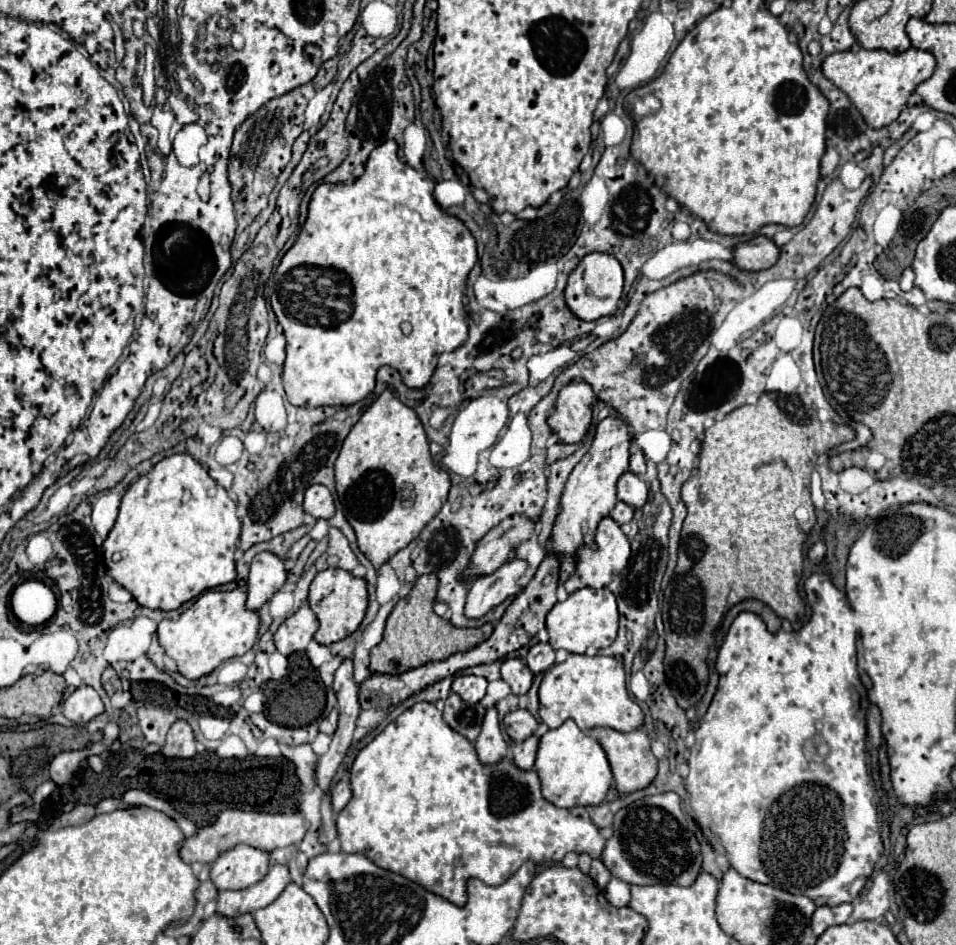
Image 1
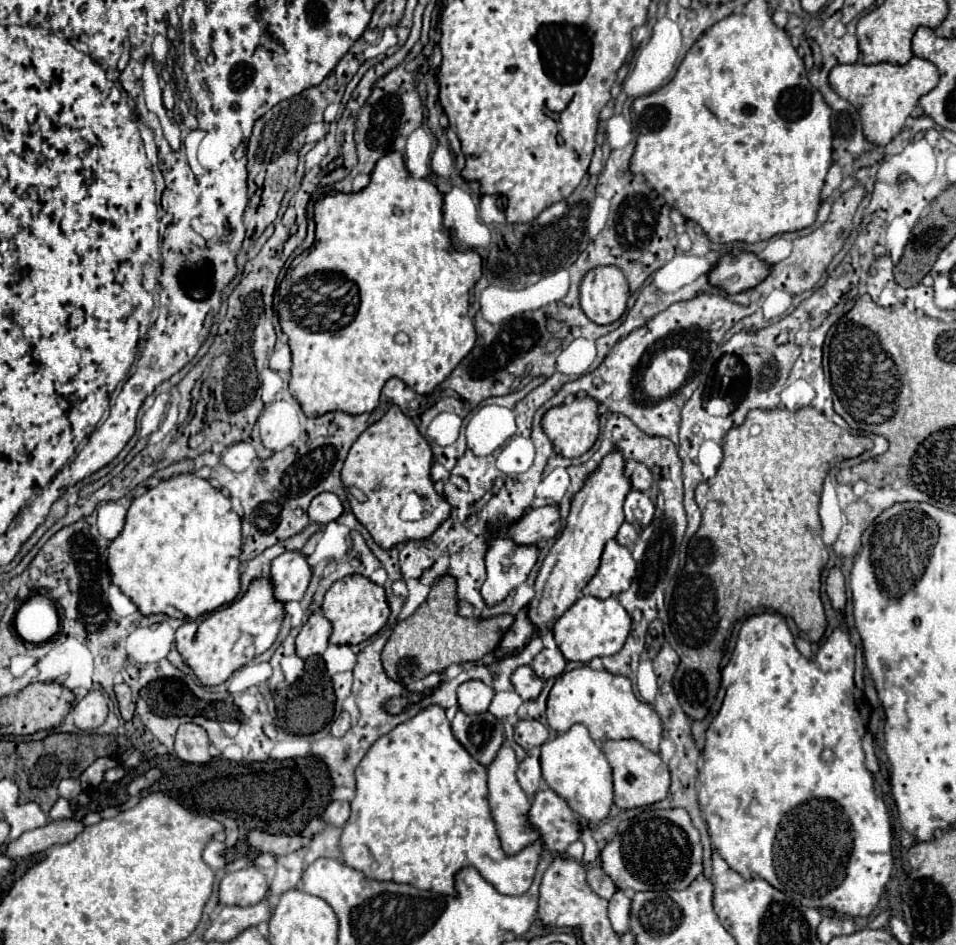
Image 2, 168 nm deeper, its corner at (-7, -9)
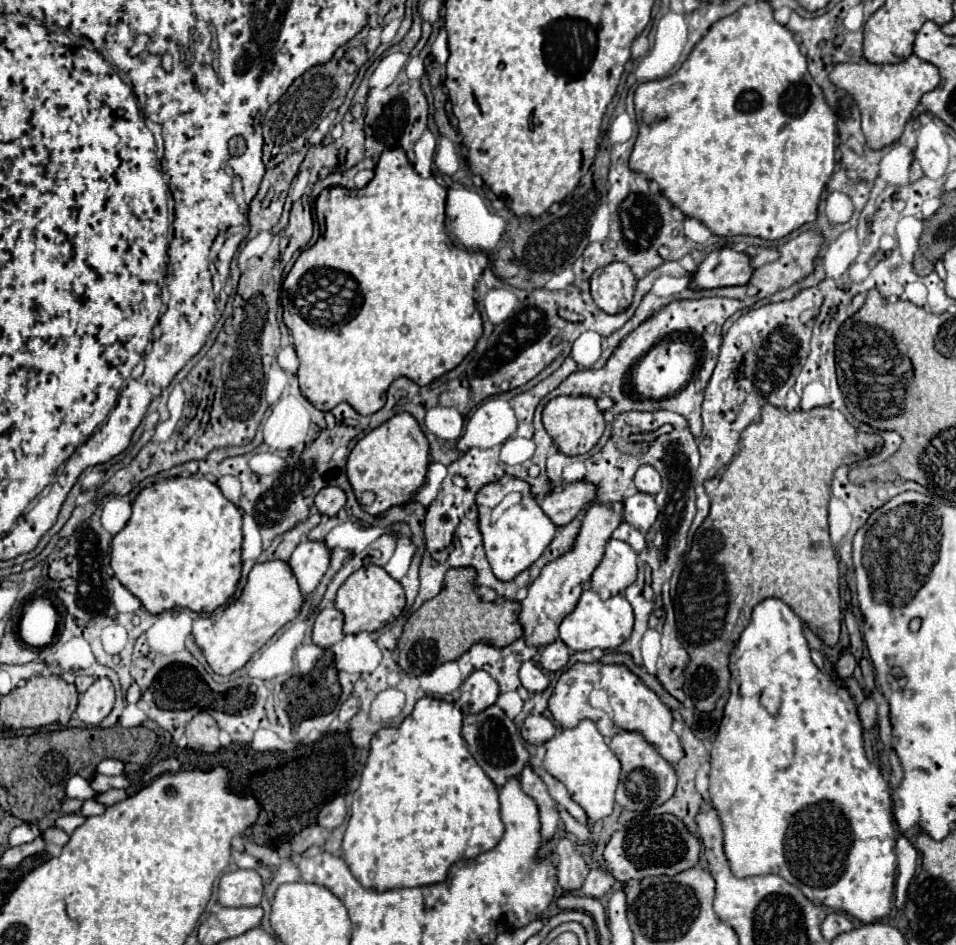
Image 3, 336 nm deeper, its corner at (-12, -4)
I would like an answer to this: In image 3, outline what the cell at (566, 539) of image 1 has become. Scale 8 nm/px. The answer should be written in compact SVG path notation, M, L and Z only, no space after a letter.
M590 504L584 518L580 532L572 544L572 550L558 556L556 560L548 562L540 576L528 586L528 596L522 600L522 612L520 612L520 624L524 626L526 642L530 646L546 646L558 638L558 626L560 622L576 608L578 598L582 594L582 584L590 580L592 572L600 564L604 556L604 548L612 536L612 532L624 522L622 516L622 506L612 506L612 504Z

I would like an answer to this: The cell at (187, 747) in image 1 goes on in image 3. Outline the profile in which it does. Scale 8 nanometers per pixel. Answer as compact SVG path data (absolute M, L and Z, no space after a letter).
M198 712L186 726L186 738L188 748L198 752L216 752L220 748L218 742L218 724L208 712Z

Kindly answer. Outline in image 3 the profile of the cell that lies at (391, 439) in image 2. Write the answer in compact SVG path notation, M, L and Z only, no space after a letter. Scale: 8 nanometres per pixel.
M408 412L394 414L388 422L366 434L348 456L348 480L354 488L356 498L364 490L372 490L376 500L364 510L372 516L382 516L390 506L406 506L414 502L416 492L426 482L426 472L430 464L430 444L420 430L416 418Z

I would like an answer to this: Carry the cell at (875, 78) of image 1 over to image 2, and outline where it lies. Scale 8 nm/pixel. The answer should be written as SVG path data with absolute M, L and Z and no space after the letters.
M919 57L909 59L905 65L893 65L893 63L835 65L829 73L831 89L839 97L847 99L853 107L857 107L863 123L863 135L873 145L891 143L891 139L903 129L905 119L915 109L919 97L935 89L937 83L939 83L937 67L931 61Z

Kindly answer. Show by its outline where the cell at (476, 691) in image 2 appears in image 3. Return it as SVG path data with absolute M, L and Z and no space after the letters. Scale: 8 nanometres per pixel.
M484 670L472 672L460 690L460 706L464 714L478 714L480 710L492 706L500 694L496 680L490 674L484 674Z

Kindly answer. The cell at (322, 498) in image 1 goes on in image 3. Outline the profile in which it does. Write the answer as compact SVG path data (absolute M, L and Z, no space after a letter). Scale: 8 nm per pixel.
M326 486L316 494L316 508L320 514L336 516L344 506L346 506L346 494L342 492L342 488Z

